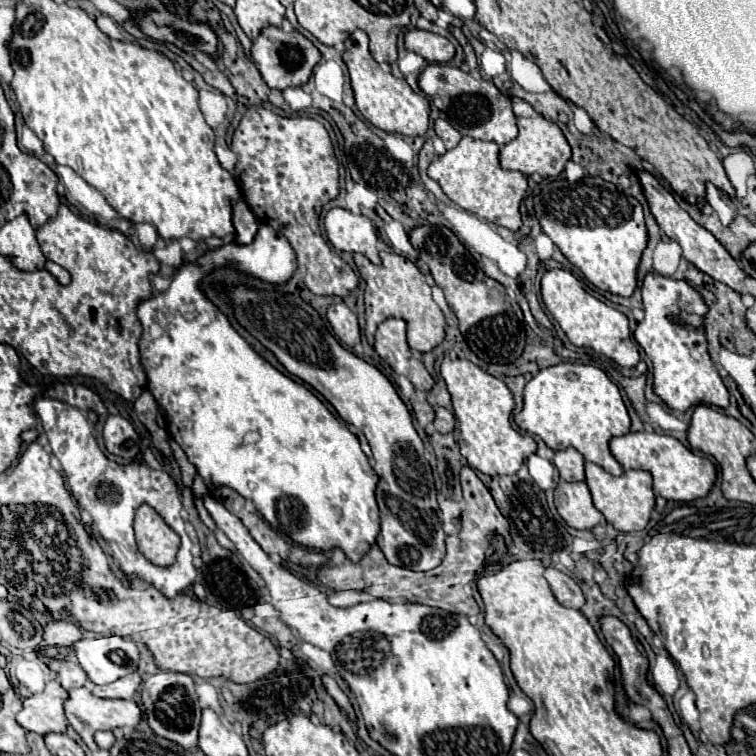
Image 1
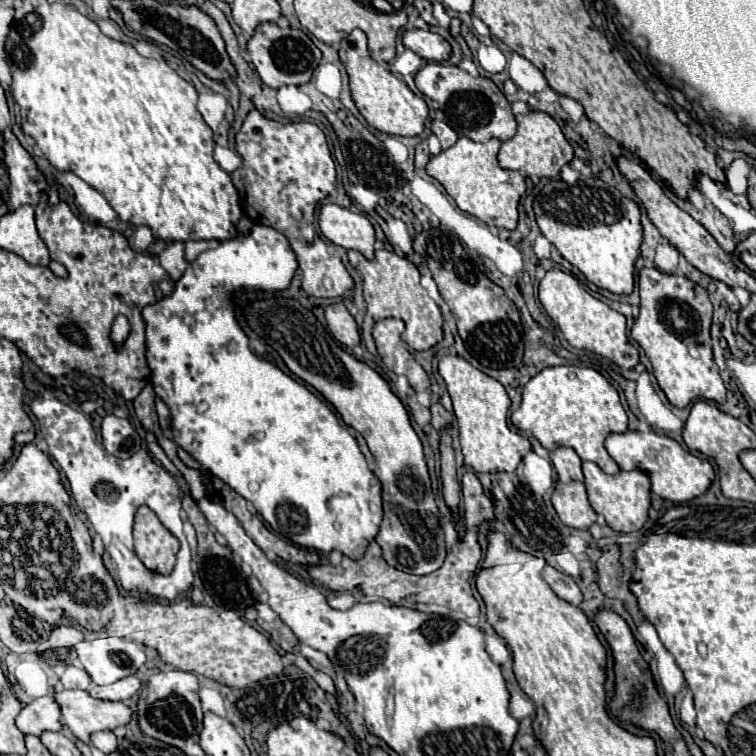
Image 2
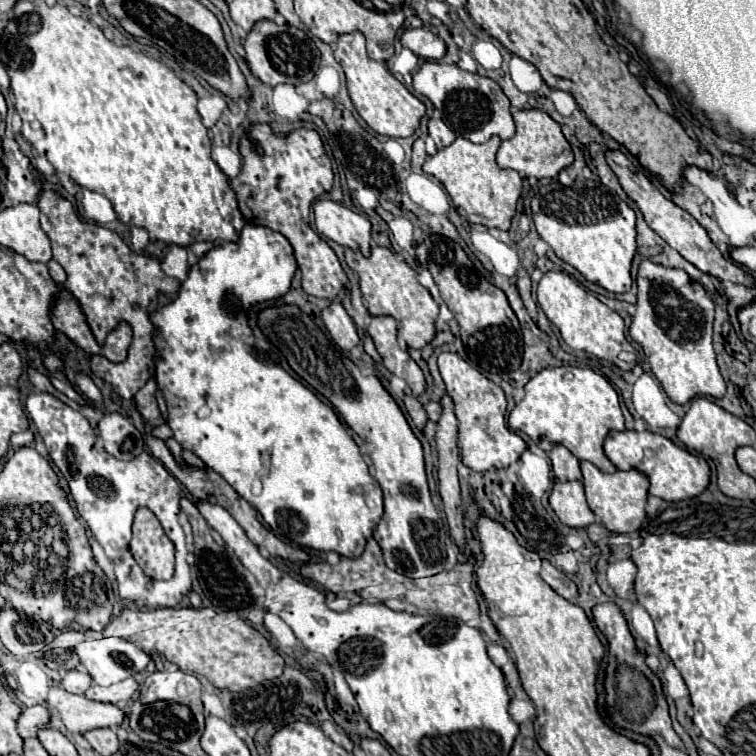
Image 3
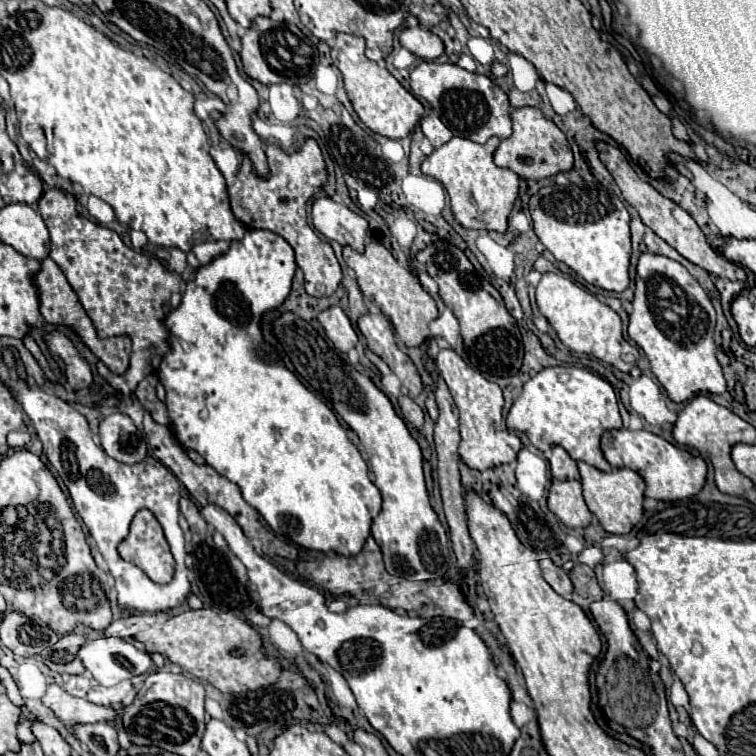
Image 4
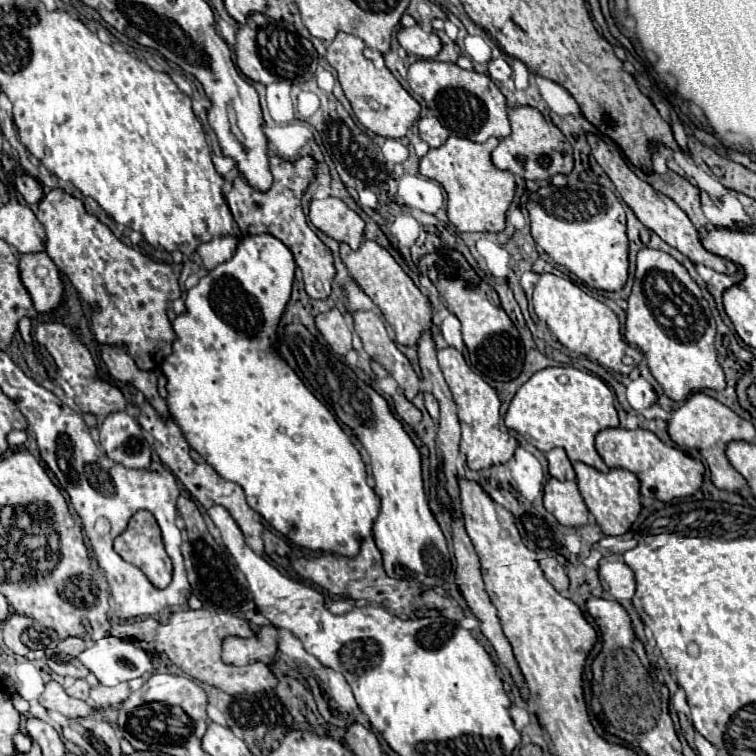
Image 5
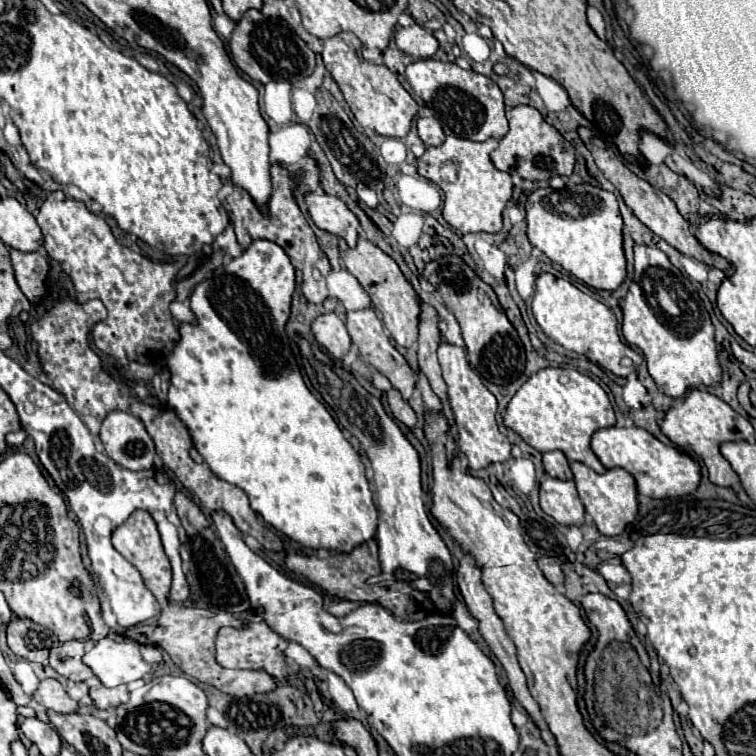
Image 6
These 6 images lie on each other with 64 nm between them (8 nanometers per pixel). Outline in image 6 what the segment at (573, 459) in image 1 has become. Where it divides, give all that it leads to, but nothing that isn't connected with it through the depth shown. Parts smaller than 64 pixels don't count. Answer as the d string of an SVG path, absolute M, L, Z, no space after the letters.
M552 450L552 452L542 454L542 462L544 462L544 470L548 476L558 478L558 480L572 480L570 464L560 450Z

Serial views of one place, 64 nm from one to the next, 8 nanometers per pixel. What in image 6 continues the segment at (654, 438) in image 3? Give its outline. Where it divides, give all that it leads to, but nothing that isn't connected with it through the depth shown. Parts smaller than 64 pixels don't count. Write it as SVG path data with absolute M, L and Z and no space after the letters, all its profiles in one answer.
M602 428L592 434L592 452L606 468L624 468L636 480L636 490L648 498L674 498L692 494L700 482L700 464L674 446L656 440L644 428Z

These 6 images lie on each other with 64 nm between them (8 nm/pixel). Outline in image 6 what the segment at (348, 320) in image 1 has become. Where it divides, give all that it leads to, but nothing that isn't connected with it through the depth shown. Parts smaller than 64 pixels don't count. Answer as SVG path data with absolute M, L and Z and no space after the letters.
M332 312L322 314L312 322L312 334L314 334L314 340L322 348L326 348L326 352L336 360L346 356L350 350L352 342L350 342L348 330L346 330L344 322Z

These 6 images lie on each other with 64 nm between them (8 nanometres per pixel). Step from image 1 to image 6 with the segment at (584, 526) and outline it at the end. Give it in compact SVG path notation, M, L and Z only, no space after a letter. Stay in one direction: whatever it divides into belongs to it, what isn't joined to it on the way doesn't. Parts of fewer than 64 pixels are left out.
M540 478L540 508L558 524L580 526L584 524L584 506L578 498L576 484L556 478Z

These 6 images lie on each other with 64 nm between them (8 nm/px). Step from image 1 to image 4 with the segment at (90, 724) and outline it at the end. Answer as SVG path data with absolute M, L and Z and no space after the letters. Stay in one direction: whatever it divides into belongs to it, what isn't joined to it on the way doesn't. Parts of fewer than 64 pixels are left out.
M50 684L42 704L48 706L60 720L64 722L108 722L116 716L116 712L112 708L106 706L98 706L92 704L88 700L70 696L68 692L64 692L58 684Z

